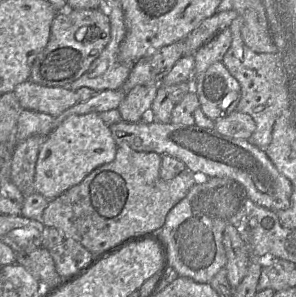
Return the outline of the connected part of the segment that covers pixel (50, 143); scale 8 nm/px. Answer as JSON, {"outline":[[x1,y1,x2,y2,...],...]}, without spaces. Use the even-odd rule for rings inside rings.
{"outline":[[99,113,68,116,44,138,39,149,34,177,36,192,48,200,55,199,79,184,97,167,112,162,117,148,110,127,100,118]]}

